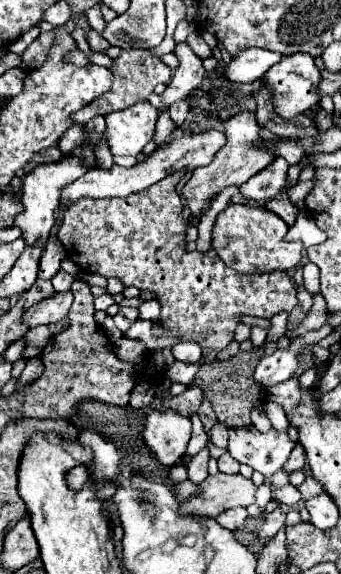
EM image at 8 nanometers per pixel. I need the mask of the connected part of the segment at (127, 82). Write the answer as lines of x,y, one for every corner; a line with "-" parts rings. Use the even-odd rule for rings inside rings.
144,49
122,51
122,55
116,59
116,65
114,65
114,83
112,83
110,91
104,93
104,99
96,99
96,101
88,103
86,107
82,107
80,111
76,111
72,115
72,119
74,119
74,123
86,125
96,115
108,115
112,111
126,109
138,101
148,99
154,93
154,87
158,83
168,83
170,77
172,77
172,69
166,67
158,57
152,57
148,51
144,51

